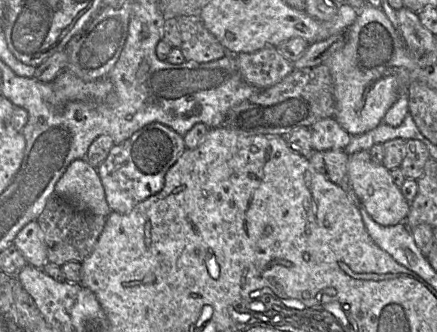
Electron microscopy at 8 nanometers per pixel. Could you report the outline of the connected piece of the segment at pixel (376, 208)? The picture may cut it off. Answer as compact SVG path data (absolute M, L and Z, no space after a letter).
M362 150L349 155L347 172L349 187L358 199L358 204L367 210L376 223L382 226L393 226L405 221L410 203L394 183L390 171L382 163L375 163L369 151Z

